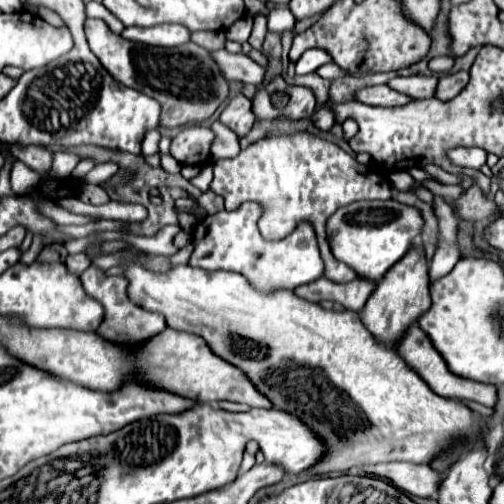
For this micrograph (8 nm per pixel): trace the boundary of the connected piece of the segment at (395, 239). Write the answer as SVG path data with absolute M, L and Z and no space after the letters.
M362 200L336 210L328 218L328 238L332 254L354 268L360 276L380 280L422 234L424 218L418 208L400 204L398 200Z

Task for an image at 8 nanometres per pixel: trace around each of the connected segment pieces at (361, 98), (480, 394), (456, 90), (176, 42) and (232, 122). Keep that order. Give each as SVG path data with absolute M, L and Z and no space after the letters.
M372 86L372 88L362 88L356 94L358 102L370 104L370 106L384 106L384 108L394 108L394 106L402 106L408 102L414 102L414 98L392 90L390 86Z
M418 324L410 326L410 330L406 332L406 336L402 338L402 342L398 344L398 354L408 362L410 368L414 368L418 372L418 376L440 396L444 398L456 398L456 400L474 400L480 402L484 406L494 408L498 402L498 388L490 386L490 384L482 384L482 382L474 382L474 380L466 380L460 378L456 374L452 374L444 362L444 358L440 356L440 352L434 348L434 344L430 342L430 338L422 332L422 328Z
M466 70L440 76L438 88L436 88L436 98L438 100L450 100L450 98L458 96L464 90L464 86L466 86L468 80L470 80L470 74Z
M158 24L152 28L124 28L122 38L152 46L180 46L190 40L190 32L180 24Z
M244 94L234 96L220 114L220 122L230 126L238 136L246 136L254 120L256 116L252 114L252 100L246 98Z

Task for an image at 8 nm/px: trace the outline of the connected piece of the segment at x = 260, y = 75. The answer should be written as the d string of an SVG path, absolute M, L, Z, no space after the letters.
M226 50L210 52L214 62L218 62L218 68L222 70L222 76L228 80L238 82L252 82L260 84L264 80L264 68L250 60L246 54L230 54Z

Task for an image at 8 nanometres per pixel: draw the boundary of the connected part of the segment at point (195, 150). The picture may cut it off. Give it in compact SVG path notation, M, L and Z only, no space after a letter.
M190 124L180 130L180 134L172 140L170 154L180 164L190 166L206 166L210 162L210 148L214 144L214 132L208 126Z

